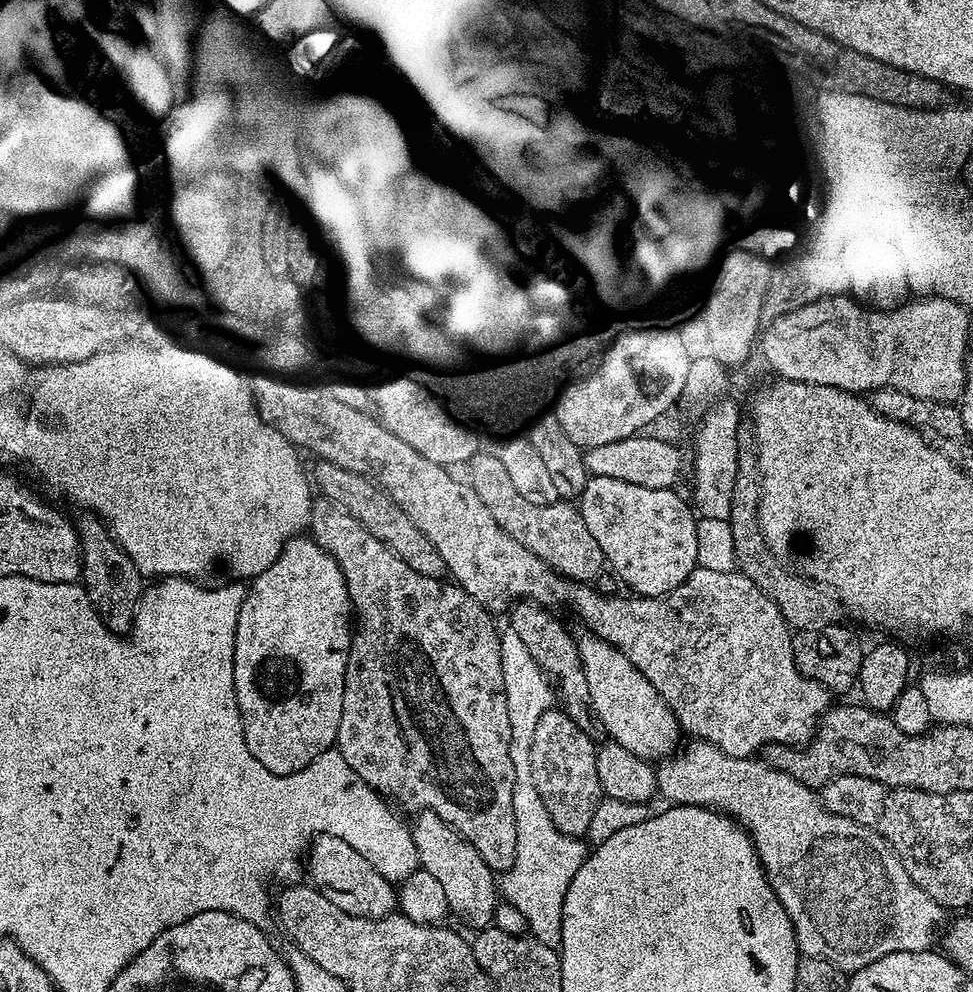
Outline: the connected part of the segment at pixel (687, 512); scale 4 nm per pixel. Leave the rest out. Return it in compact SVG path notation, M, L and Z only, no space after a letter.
M601 476L589 479L578 501L586 530L598 542L607 567L632 591L629 593L640 598L667 595L682 586L698 567L698 520L689 508L672 488L650 490Z

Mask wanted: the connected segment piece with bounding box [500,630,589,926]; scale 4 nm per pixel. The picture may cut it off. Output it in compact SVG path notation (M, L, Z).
M511 630L505 631L500 637L500 653L502 654L502 682L506 686L506 706L510 710L510 758L514 762L514 826L516 827L516 853L514 854L514 866L510 871L503 873L502 876L502 896L508 899L508 904L521 916L523 923L527 924L558 924L562 926L562 902L566 902L566 890L570 890L570 882L574 882L574 874L578 874L578 866L582 866L582 862L588 857L589 849L584 848L585 841L575 836L567 836L562 834L562 830L558 830L558 826L554 826L554 822L550 818L550 814L546 814L546 806L542 802L542 798L538 798L538 789L534 786L534 778L530 774L530 746L534 738L534 726L538 726L538 718L542 718L542 714L550 711L554 704L554 689L545 676L544 671L538 666L538 662L534 662L534 658L530 658L530 650L526 650L522 638L518 638L518 634L514 634Z

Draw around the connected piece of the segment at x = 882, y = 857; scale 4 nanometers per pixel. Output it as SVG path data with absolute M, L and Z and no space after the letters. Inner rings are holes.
M693 739L691 743L692 745L688 749L685 747L683 750L677 751L656 768L657 793L661 797L664 795L668 799L667 803L672 806L685 804L686 806L711 808L723 812L724 815L731 816L741 828L747 831L752 838L752 845L756 848L760 864L764 867L766 878L770 882L778 902L782 902L782 906L794 926L797 949L804 956L813 956L819 960L825 960L840 969L841 972L851 974L870 966L870 962L878 962L878 958L886 958L886 954L927 952L935 945L932 943L936 940L936 931L939 930L940 923L946 916L946 910L941 904L934 902L934 898L930 898L930 894L926 894L926 890L922 890L922 886L918 886L918 882L914 882L914 878L910 878L910 874L906 874L906 866L902 866L902 862L896 857L892 847L874 830L870 830L850 818L834 814L820 801L819 795L807 784L790 778L790 774L782 774L782 770L771 768L770 765L764 763L763 759L727 756L722 750L718 750L718 746L707 744L704 740Z

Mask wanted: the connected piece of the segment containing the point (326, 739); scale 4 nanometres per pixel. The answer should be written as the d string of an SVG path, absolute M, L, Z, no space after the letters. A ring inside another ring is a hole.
M292 542L287 545L287 555L308 556L304 564L295 568L292 564L277 562L271 569L264 573L263 577L255 581L256 589L249 591L242 602L242 610L238 614L238 630L236 631L236 641L234 642L234 690L236 691L236 701L238 710L242 718L244 727L244 741L250 750L250 754L261 764L271 765L271 760L277 760L280 764L288 764L292 760L292 751L305 744L308 747L309 761L316 760L323 752L329 751L336 743L338 734L338 722L342 722L342 690L344 689L344 675L348 665L348 651L352 649L352 638L354 635L354 613L352 604L348 600L348 591L346 582L342 578L340 569L333 566L323 555L320 547L314 542L300 544L301 542Z

